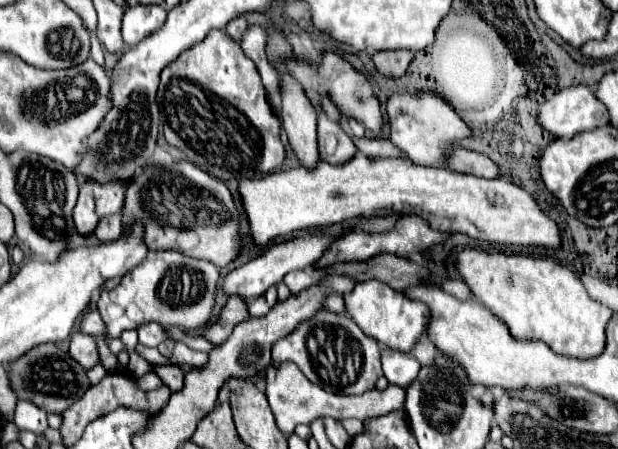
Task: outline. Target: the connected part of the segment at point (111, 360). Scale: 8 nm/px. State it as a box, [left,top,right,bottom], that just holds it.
[96,336,118,371]

